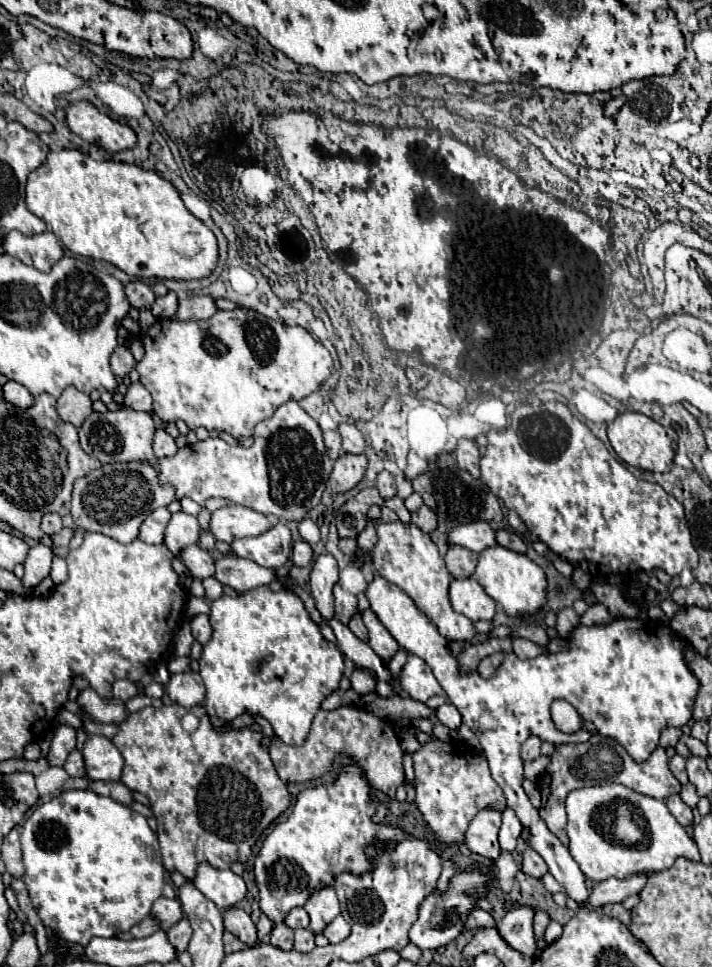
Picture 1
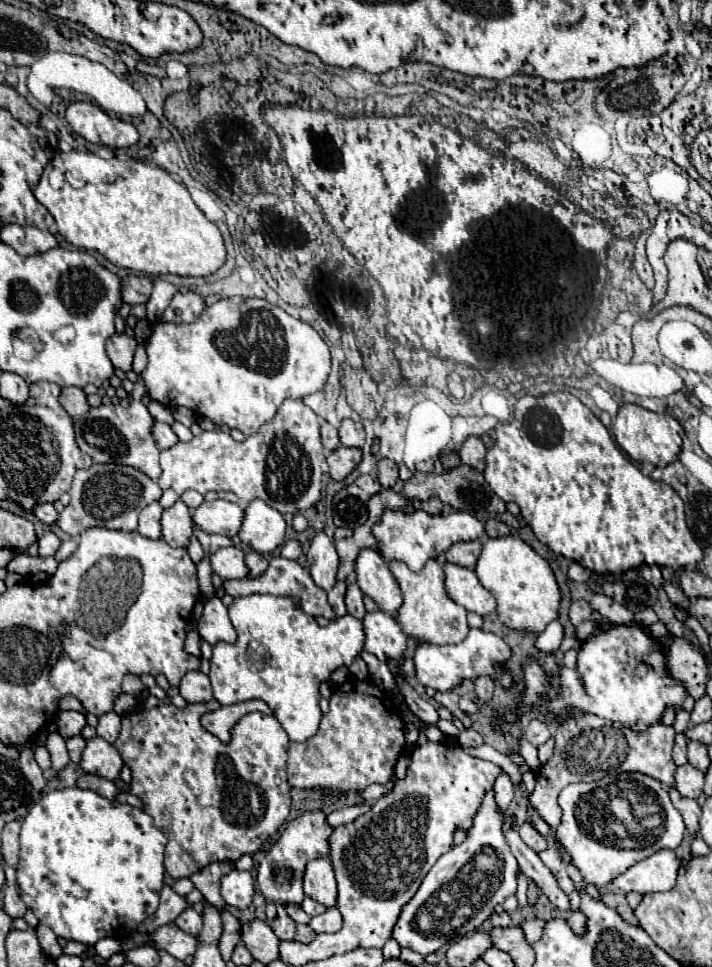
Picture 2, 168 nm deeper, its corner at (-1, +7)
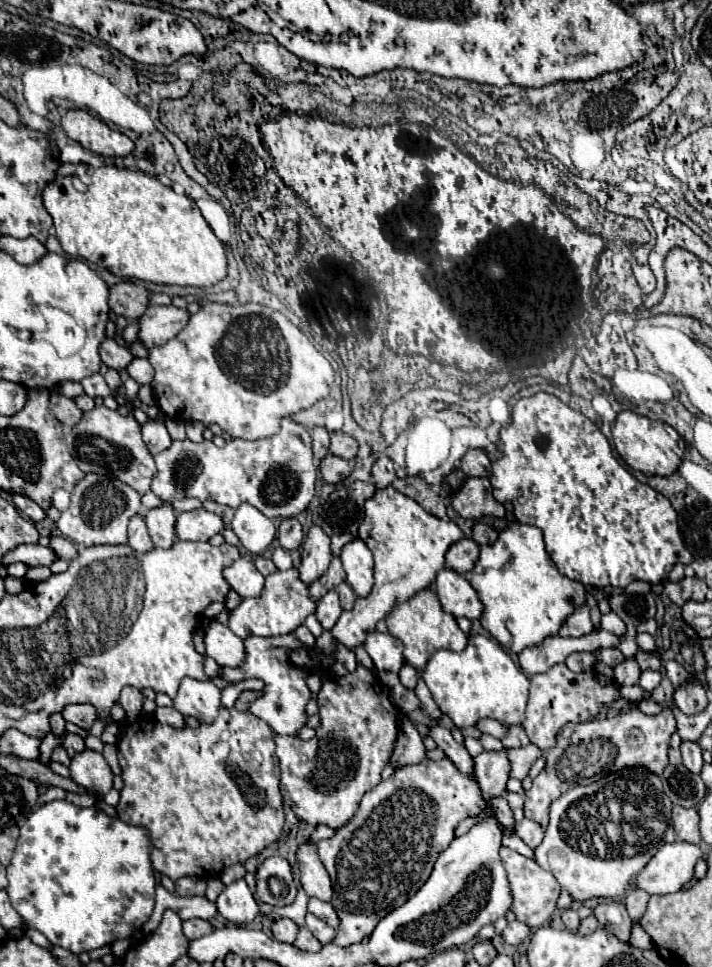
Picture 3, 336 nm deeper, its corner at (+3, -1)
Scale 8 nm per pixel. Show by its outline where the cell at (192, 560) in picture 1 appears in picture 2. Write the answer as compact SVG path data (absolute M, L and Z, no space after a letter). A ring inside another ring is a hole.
M240 547L218 549L210 559L212 559L214 573L220 575L222 581L232 581L232 579L246 579L246 577L250 577L250 569L246 567L244 551L242 551Z

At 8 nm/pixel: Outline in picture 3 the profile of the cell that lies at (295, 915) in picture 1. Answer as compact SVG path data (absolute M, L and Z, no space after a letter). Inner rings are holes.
M312 897L312 899L308 901L308 911L314 913L318 919L326 921L328 925L332 925L334 929L338 927L338 915L336 915L336 911L334 911L334 907L332 907L330 903L324 903L324 901Z

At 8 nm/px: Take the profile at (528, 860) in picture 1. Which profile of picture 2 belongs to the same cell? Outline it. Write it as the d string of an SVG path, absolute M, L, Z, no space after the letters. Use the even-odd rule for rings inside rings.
M528 819L524 821L524 825L520 825L520 837L522 837L522 841L524 841L528 847L532 847L534 851L542 851L542 849L548 847L546 837L544 837L542 833L538 833Z

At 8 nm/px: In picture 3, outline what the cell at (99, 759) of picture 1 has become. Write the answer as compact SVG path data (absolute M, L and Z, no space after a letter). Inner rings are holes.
M84 749L78 753L72 763L70 763L70 777L82 785L84 789L96 793L96 795L106 795L112 789L112 779L114 773L102 753L96 753L92 749Z

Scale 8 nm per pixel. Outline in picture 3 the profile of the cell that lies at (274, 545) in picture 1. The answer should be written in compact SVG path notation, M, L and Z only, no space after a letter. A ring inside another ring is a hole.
M242 503L236 509L230 527L238 535L240 543L254 555L262 555L276 535L274 523L250 503Z

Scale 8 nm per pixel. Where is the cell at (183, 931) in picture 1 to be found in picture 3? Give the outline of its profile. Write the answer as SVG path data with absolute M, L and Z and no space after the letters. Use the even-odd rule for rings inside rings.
M188 919L188 921L184 921L182 929L184 929L184 935L188 939L198 939L198 937L204 937L204 935L214 931L212 925L208 921L204 921L204 919Z

